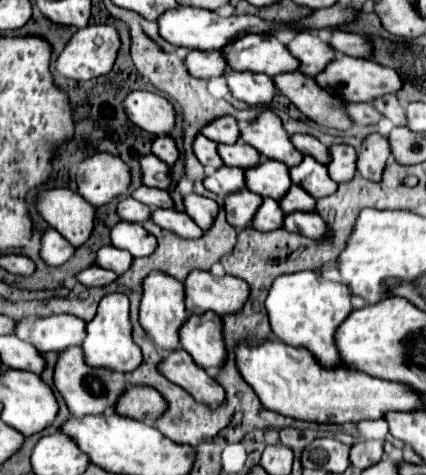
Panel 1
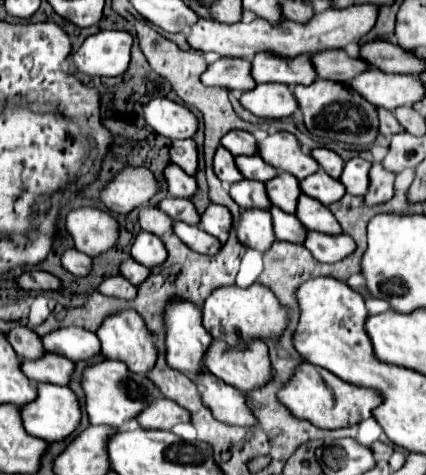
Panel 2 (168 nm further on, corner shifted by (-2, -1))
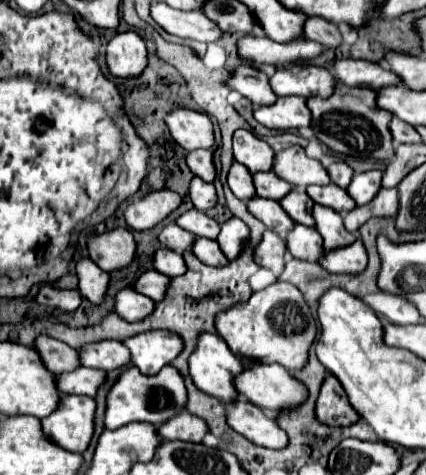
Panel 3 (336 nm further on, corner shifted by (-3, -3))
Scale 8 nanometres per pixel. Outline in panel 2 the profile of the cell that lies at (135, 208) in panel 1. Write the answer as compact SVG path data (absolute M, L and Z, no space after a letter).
M143 207L139 211L139 225L143 231L149 231L149 233L161 237L165 233L171 233L173 219L167 217L167 213L159 211L157 207Z

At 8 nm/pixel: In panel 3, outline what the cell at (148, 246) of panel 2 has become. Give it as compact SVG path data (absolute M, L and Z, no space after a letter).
M158 249L154 255L154 269L168 275L168 277L176 277L176 275L184 275L186 271L186 263L182 259L182 255L178 255L172 249Z

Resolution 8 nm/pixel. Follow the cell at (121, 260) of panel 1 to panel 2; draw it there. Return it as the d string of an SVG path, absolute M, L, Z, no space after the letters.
M127 257L123 263L121 263L121 275L129 281L129 283L133 283L133 285L139 285L139 281L143 283L145 279L147 279L147 275L149 275L149 269L147 267L143 267L143 265L139 265L133 257Z

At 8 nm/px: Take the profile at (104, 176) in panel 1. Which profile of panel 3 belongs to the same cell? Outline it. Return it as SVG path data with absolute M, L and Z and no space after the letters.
M154 191L142 199L136 199L126 207L124 217L126 223L136 231L148 231L164 221L172 211L176 211L182 203L182 197L174 191Z

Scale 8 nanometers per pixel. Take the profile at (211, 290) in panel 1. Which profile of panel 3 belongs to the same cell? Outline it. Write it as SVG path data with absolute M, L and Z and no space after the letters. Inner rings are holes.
M276 281L266 289L252 293L248 303L220 313L216 317L216 331L228 343L234 355L260 363L280 363L292 373L308 363L308 351L318 333L318 319L304 301L304 295L300 295L294 285ZM276 307L284 307L284 311L280 311L280 315L272 321L270 315L276 313Z

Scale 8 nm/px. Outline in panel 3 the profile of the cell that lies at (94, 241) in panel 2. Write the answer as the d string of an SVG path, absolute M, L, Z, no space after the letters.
M118 227L88 239L88 251L90 251L90 259L110 273L128 267L134 261L136 241L128 229Z

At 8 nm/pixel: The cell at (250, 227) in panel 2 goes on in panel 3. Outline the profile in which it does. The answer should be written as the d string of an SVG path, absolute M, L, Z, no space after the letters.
M266 231L262 237L262 243L256 247L254 251L254 261L272 271L276 277L280 277L280 271L284 271L284 255L286 255L286 247L284 247L284 239L278 237L272 231Z

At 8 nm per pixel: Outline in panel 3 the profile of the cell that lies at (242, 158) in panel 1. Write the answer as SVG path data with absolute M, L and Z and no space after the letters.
M266 171L266 173L256 173L254 175L254 185L256 185L256 193L264 199L276 199L280 201L284 195L288 195L288 191L292 191L294 187L286 181L282 181L274 171Z

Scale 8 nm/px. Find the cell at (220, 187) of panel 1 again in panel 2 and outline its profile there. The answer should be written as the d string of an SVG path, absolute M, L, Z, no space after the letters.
M247 179L237 181L235 185L229 187L229 195L243 209L251 209L251 207L269 209L271 207L271 203L267 201L263 183L259 183L259 181L247 181Z

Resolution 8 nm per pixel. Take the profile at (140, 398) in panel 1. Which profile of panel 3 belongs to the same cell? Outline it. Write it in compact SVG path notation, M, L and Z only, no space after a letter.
M184 413L184 415L176 415L170 421L166 421L158 433L164 439L180 439L180 441L190 441L190 443L202 443L202 439L208 435L208 425L204 423L204 419L192 415L192 413Z

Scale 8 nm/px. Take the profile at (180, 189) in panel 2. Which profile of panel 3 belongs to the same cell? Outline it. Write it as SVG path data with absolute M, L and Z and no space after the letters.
M194 177L194 179L192 179L190 199L192 199L194 207L200 209L200 211L208 211L208 209L216 207L216 203L218 203L218 195L216 195L214 185L202 181L200 177Z

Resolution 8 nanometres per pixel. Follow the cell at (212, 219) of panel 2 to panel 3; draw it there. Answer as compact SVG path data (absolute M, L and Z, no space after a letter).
M232 217L230 221L226 221L222 225L222 231L218 235L218 243L220 243L220 249L224 251L224 255L232 261L236 259L236 255L240 251L244 251L244 247L248 247L250 243L250 231L248 231L248 225L236 217Z

